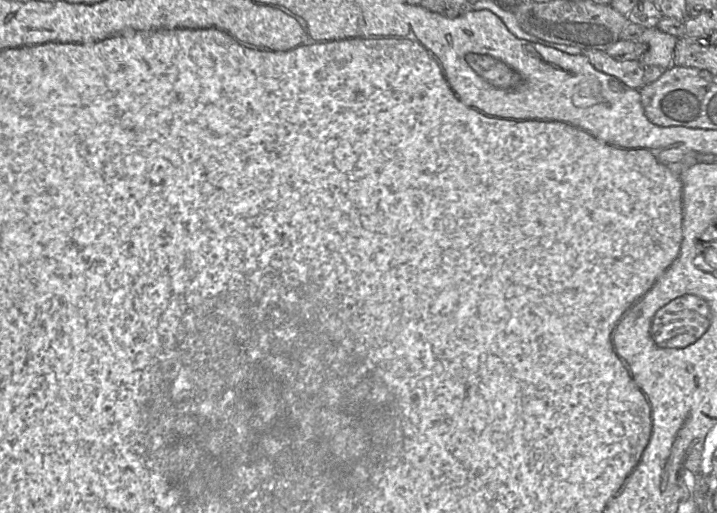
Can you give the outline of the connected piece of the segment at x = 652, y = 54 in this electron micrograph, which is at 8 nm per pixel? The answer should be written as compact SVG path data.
M657 27L645 28L639 42L648 47L638 60L644 67L658 66L668 69L673 66L676 37L660 31Z

